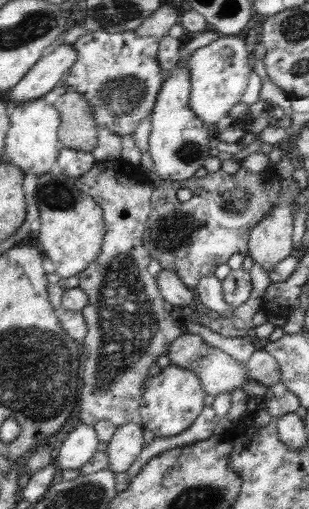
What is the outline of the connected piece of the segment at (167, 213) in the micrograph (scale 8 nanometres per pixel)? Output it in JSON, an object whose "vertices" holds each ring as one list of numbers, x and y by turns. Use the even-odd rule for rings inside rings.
{"vertices":[[241,166,234,174,219,169,216,172,208,172,202,177,191,176,188,180,180,180,180,182,162,178,160,183,153,184,153,188,152,214,145,224,142,244,148,250,148,254,160,262,162,269,172,270,189,289,195,288,201,278,214,276,217,267,227,264,232,254,239,252,246,256,250,229,258,224,260,219,264,219,264,215,270,213,274,205,280,201,280,176,273,166,262,172,252,172],[180,188,192,190,192,197,188,202,180,202,176,198,176,192]]}

